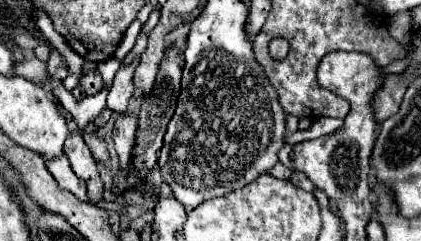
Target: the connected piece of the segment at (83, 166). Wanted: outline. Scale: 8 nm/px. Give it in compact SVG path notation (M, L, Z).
M62 111L62 115L68 117L68 127L70 127L68 129L68 139L64 143L64 153L66 153L68 161L70 161L72 171L88 183L90 199L98 201L98 199L102 199L102 179L100 179L100 175L96 171L92 151L86 147L86 141L78 135L78 127L76 127L74 119L66 111Z

